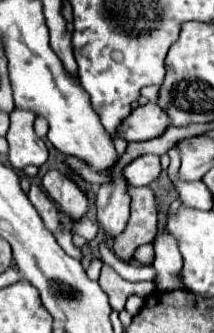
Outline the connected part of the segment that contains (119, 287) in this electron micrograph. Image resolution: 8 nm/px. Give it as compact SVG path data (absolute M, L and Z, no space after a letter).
M103 264L103 270L101 270L101 276L99 276L99 286L105 290L105 294L109 296L109 304L115 308L115 310L123 310L125 308L125 300L127 296L131 294L137 294L141 298L149 296L155 286L151 282L139 282L139 284L133 284L133 282L127 282L123 280L111 266Z

